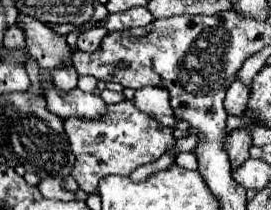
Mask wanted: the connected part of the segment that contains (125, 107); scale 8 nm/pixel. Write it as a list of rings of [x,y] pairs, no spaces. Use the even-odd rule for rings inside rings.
[[[131,100],[107,106],[105,118],[97,118],[97,122],[85,122],[85,118],[69,118],[69,122],[63,120],[63,126],[71,150],[77,158],[71,174],[79,182],[79,188],[89,194],[97,192],[97,182],[103,176],[129,176],[135,168],[161,158],[175,144],[173,128],[161,126],[147,114],[141,114],[141,110],[137,110],[137,106],[133,106]]]

